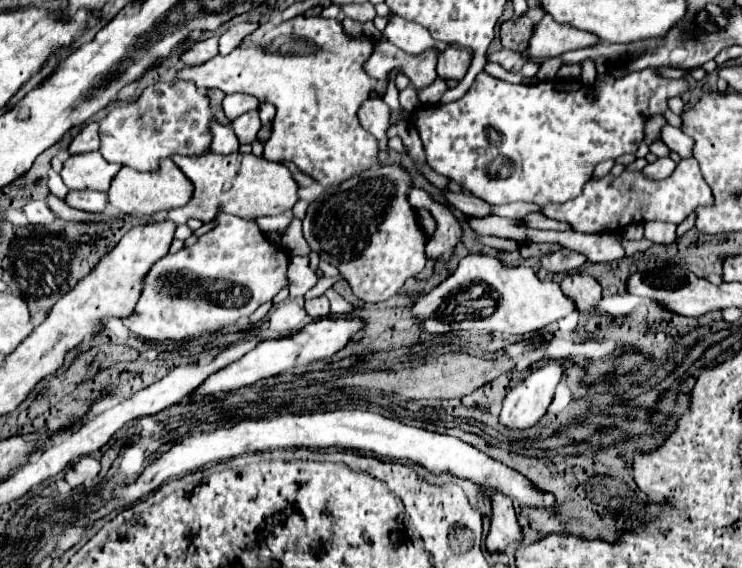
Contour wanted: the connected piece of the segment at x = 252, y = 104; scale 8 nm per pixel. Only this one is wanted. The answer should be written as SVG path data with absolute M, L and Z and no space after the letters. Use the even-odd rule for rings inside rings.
M236 93L236 95L226 95L224 97L224 113L230 121L234 121L236 117L244 115L246 111L258 109L260 101L252 95L244 95L244 93Z

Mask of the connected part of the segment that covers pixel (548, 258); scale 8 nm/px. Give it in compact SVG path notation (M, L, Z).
M560 249L560 251L554 251L550 255L544 255L542 267L550 273L568 273L568 271L582 267L586 261L588 259L582 253L576 253L570 249Z

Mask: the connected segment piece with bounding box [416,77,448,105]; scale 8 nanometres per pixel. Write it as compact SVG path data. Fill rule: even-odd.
M436 77L436 81L434 81L432 85L416 91L416 93L418 93L418 101L420 101L422 105L426 105L426 103L434 105L434 103L440 101L440 97L442 97L442 93L444 93L446 89L448 89L448 87L446 87L444 79L442 79L442 77Z

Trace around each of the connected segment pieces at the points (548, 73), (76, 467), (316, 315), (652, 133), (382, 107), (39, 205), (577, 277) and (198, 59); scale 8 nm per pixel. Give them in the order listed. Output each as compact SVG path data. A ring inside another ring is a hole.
M551 58L541 65L539 72L537 73L537 78L540 81L552 80L556 76L561 66L562 61L560 61L560 59Z
M82 457L64 471L64 481L70 487L76 487L86 481L92 481L98 475L98 471L100 471L100 463L94 457Z
M322 295L322 297L316 297L316 299L308 299L306 301L306 313L312 317L312 319L322 319L322 317L328 317L330 315L330 303L328 299Z
M650 115L644 123L644 141L650 145L654 139L660 139L660 129L666 125L662 115Z
M370 97L366 99L360 109L358 109L358 119L362 119L362 127L366 131L370 131L377 139L379 152L378 163L382 164L389 157L388 154L388 140L386 129L390 127L390 109L388 105L380 99L380 97Z
M30 201L22 207L22 211L28 217L28 223L32 223L32 225L48 225L56 219L56 215L48 209L48 205L44 201Z
M568 273L562 279L560 287L566 295L572 295L578 311L586 311L588 307L594 307L602 297L600 283L586 273Z
M210 37L210 39L194 43L188 51L184 51L180 55L180 61L186 65L196 65L196 63L204 63L216 55L218 55L218 39Z

